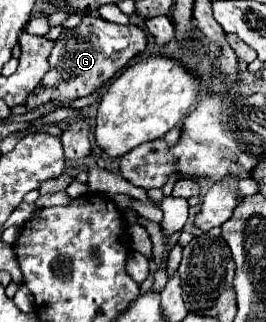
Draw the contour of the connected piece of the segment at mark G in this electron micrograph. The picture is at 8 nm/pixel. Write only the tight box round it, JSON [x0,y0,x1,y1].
[27,16,147,110]

